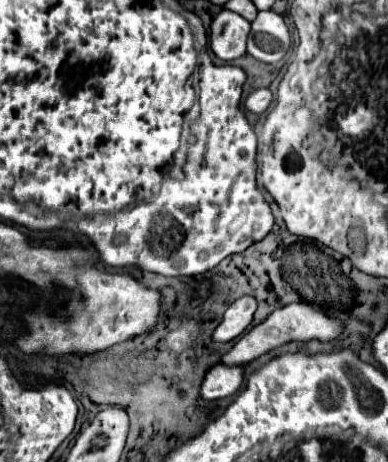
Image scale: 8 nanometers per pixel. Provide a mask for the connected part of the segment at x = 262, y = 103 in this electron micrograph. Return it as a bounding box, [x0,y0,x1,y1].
[245,88,273,114]

